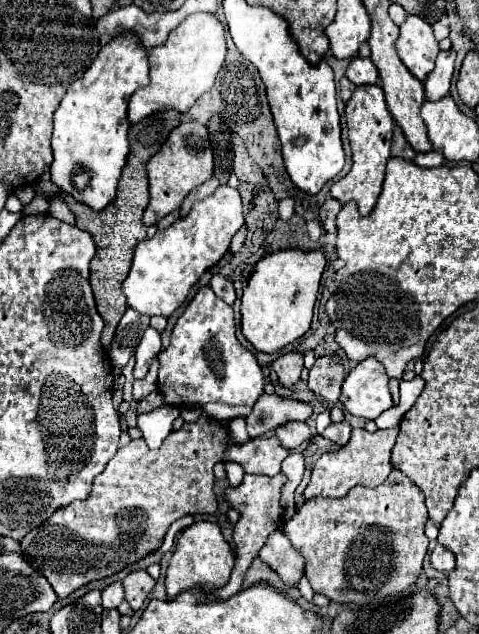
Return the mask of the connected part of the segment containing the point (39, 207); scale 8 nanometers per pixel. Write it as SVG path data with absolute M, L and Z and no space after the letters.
M36 193L34 201L24 207L24 215L28 215L28 213L30 215L32 213L44 213L44 211L48 211L48 205L50 205L50 199L44 197L44 195L40 195L40 193Z

